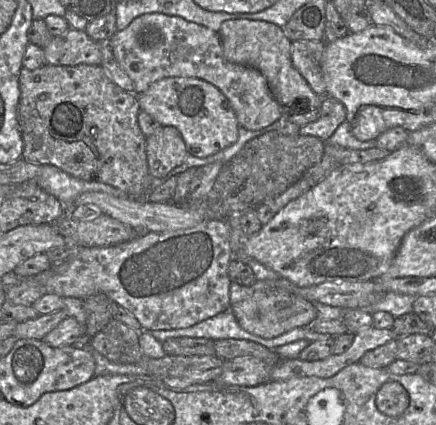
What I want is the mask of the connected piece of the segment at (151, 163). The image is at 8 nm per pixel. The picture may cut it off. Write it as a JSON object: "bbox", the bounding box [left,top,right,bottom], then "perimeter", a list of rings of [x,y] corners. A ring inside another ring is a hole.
{"bbox":[146,125,188,178],"perimeter":[[[161,125],[146,138],[146,158],[152,177],[162,178],[182,164],[188,155],[185,141],[174,126]]]}

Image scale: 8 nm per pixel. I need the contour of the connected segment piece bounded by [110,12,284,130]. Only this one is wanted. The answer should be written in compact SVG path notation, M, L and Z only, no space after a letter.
M147 13L135 18L125 29L117 31L110 38L115 56L134 83L134 94L143 93L152 83L167 77L195 77L217 87L228 99L235 112L240 127L261 130L276 122L284 111L273 96L265 76L249 66L229 62L223 53L218 32L188 21L180 16L163 13Z

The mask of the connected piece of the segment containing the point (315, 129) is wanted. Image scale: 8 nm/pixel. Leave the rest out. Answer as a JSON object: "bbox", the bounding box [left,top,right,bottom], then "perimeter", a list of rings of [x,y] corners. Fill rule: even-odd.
{"bbox":[299,97,346,142],"perimeter":[[[324,97],[319,118],[301,127],[299,134],[315,136],[326,142],[344,121],[346,121],[344,105],[333,97]]]}

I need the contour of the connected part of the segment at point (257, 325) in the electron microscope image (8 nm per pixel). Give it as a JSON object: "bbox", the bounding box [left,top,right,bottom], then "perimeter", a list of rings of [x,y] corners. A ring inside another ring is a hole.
{"bbox":[230,288,317,338],"perimeter":[[[285,288],[256,291],[248,298],[230,306],[238,324],[247,332],[262,338],[275,338],[294,328],[308,326],[317,317],[317,308],[301,296]]]}

